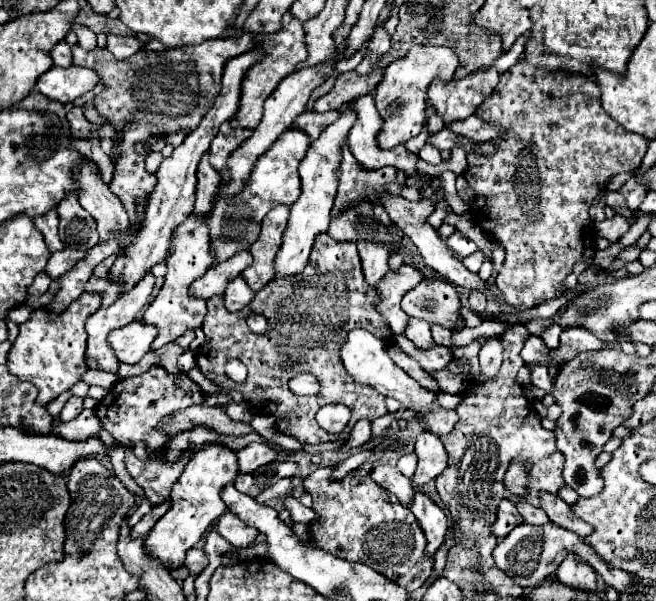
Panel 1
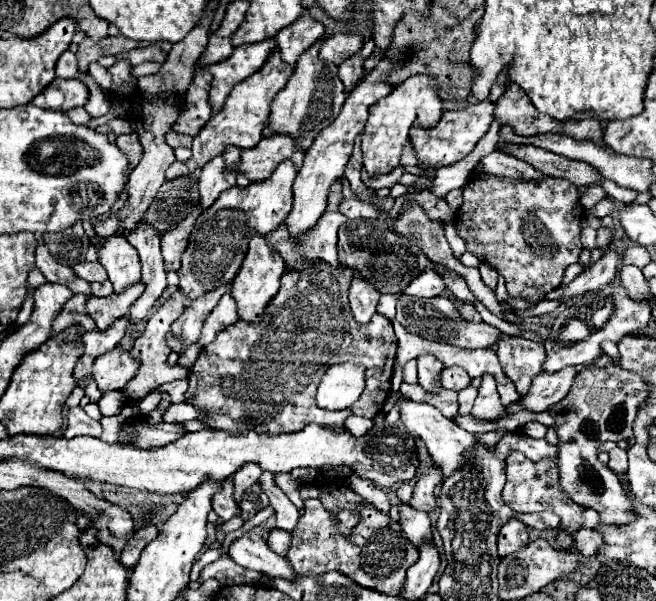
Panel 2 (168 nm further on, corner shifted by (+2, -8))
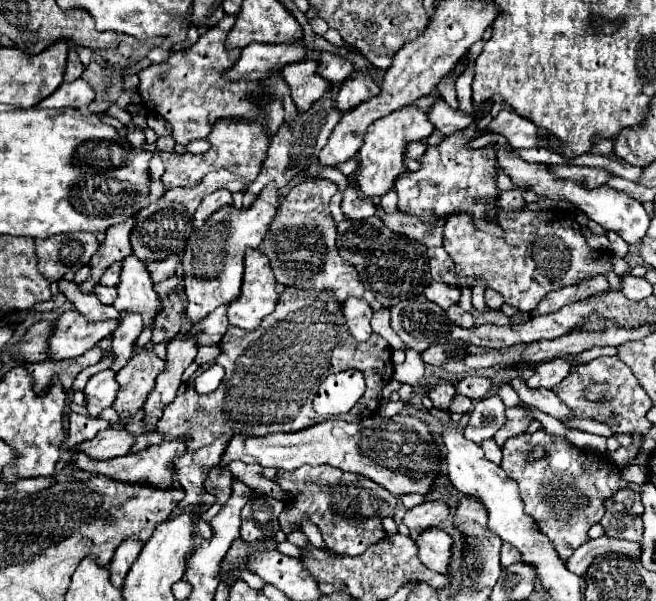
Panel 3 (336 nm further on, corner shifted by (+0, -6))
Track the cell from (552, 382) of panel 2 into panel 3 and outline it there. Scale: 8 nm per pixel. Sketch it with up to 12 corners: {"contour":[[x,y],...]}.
{"contour":[[524,406],[506,408],[506,424],[494,434],[506,438],[524,434],[534,418]]}

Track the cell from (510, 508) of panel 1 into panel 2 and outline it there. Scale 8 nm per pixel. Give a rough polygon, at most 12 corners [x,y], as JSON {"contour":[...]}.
{"contour":[[510,520],[498,536],[498,556],[528,546],[528,530]]}

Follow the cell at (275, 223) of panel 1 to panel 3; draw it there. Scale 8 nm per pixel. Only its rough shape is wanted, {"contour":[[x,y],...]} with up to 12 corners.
{"contour":[[246,250],[240,296],[228,306],[232,326],[254,330],[272,314],[278,284],[270,260]]}

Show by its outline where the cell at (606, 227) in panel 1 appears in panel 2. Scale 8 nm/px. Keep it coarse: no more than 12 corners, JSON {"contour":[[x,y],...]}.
{"contour":[[610,248],[602,260],[570,284],[544,296],[568,302],[578,294],[600,290],[616,278],[620,256]]}

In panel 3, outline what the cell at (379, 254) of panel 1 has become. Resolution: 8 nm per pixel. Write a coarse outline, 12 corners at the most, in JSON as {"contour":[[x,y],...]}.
{"contour":[[350,296],[344,316],[358,342],[370,338],[372,310],[364,298]]}

